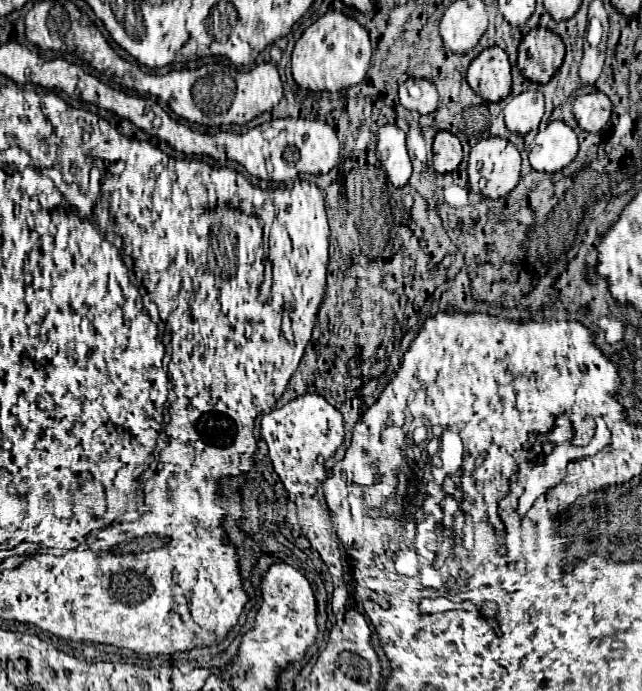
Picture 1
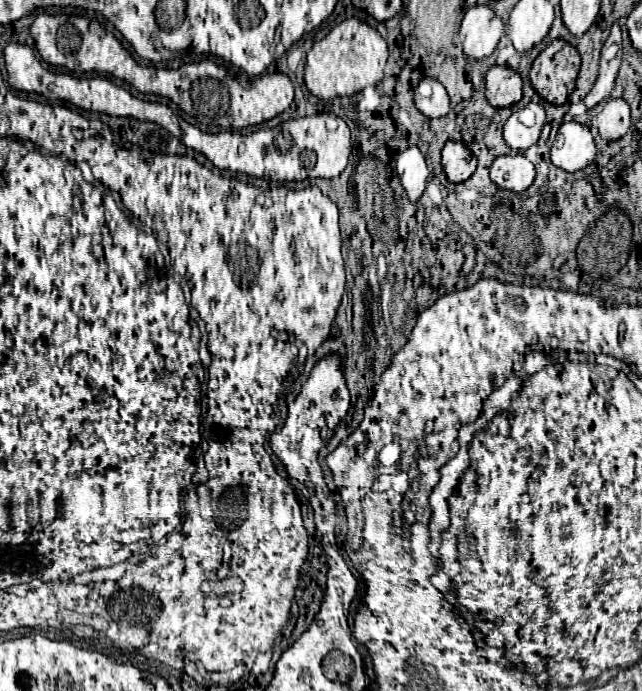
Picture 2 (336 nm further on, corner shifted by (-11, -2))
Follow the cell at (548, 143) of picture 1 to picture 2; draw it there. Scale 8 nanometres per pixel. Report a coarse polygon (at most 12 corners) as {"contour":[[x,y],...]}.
{"contour":[[563,123],[551,161],[579,171],[597,155],[587,125]]}

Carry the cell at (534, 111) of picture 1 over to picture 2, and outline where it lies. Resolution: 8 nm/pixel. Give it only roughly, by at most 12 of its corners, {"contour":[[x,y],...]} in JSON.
{"contour":[[529,103],[503,127],[509,147],[525,151],[539,141],[545,109]]}

